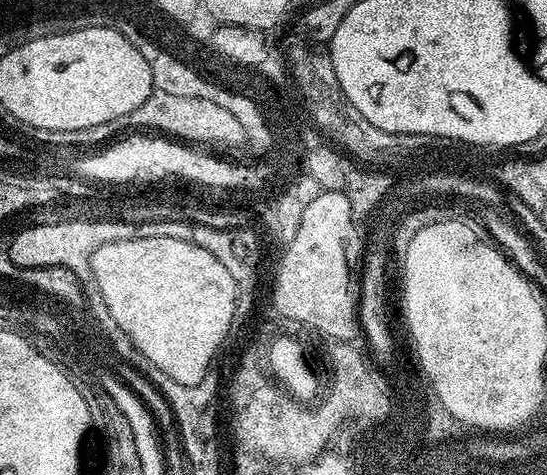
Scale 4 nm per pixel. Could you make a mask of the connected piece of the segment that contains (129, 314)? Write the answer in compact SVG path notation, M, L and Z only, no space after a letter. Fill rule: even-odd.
M132 236L130 240L118 240L117 242L109 242L96 248L91 253L91 278L99 285L101 297L105 300L105 305L109 308L109 313L116 319L117 326L128 335L128 338L135 344L137 350L141 350L142 354L150 359L157 366L158 370L163 370L173 381L184 384L187 387L199 386L202 380L207 376L207 367L215 360L215 355L219 352L219 347L224 347L226 331L229 330L229 324L233 319L235 308L235 299L237 297L235 283L229 274L229 270L225 270L225 266L221 266L221 262L207 248L202 248L196 244L190 244L188 240L178 240L172 236L154 236L153 238L141 238L140 236Z

